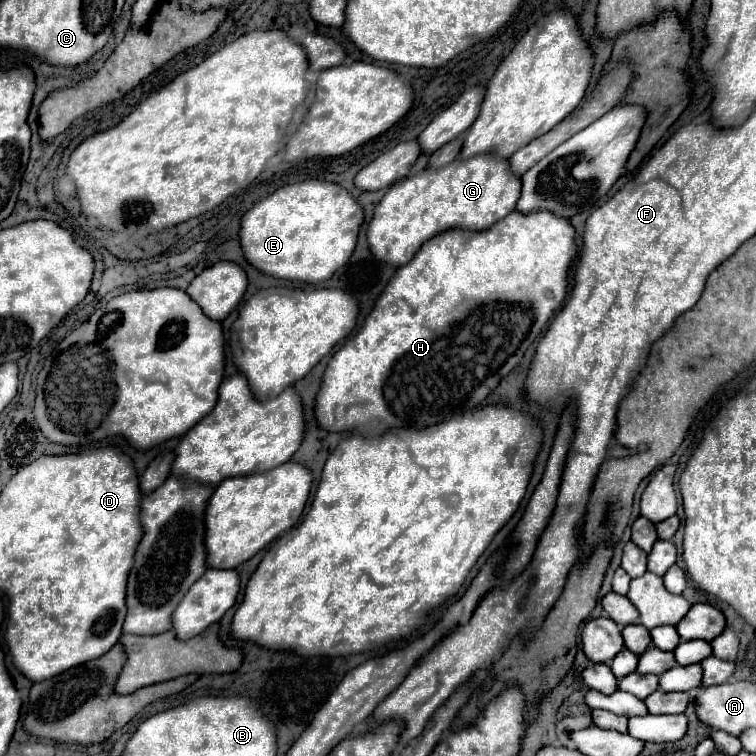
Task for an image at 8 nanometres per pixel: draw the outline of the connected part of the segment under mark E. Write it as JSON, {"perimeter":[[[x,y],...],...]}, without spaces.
{"perimeter":[[[305,179],[279,187],[267,199],[255,203],[241,219],[241,247],[245,259],[275,279],[319,283],[343,267],[363,225],[363,207],[339,185]]]}

